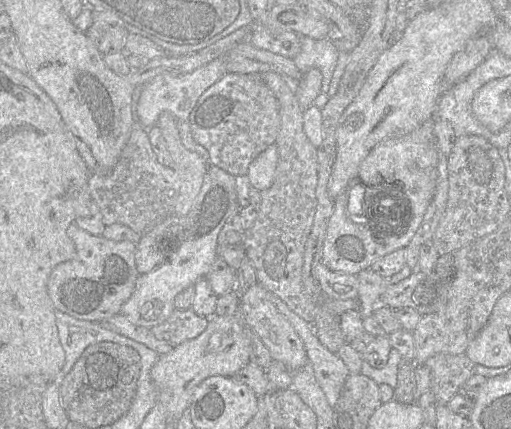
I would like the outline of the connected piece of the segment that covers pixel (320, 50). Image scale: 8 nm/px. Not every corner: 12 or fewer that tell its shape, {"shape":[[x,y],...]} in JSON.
{"shape":[[299,36],[293,59],[304,75],[322,73],[321,92],[313,106],[322,109],[340,51],[326,39]]}

